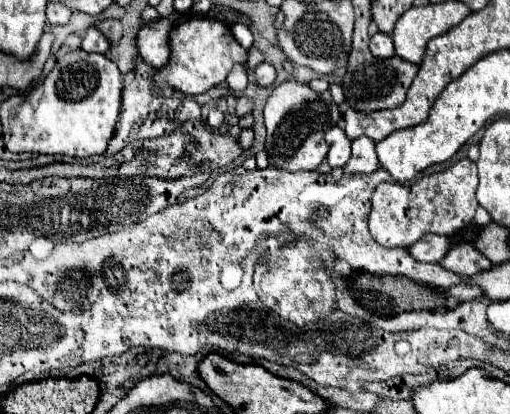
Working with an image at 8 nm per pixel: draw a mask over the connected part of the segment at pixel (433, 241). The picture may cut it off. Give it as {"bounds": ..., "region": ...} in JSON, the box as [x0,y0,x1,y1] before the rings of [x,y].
{"bounds":[409,236,451,262],"region":[[[423,236],[423,240],[413,244],[409,252],[419,262],[439,262],[447,254],[449,246],[451,242],[447,236]]]}

